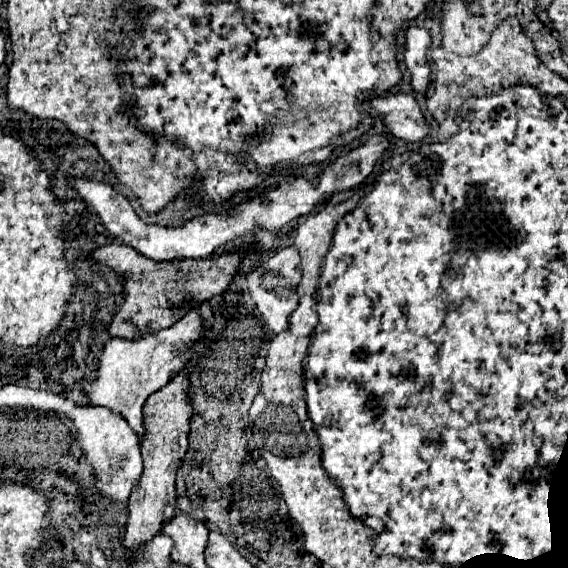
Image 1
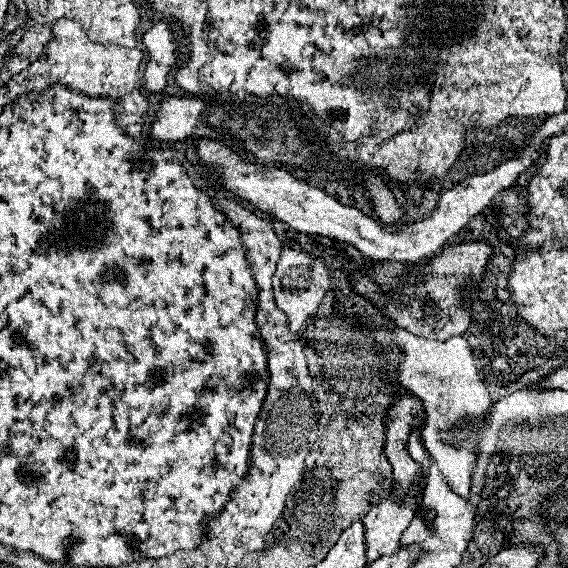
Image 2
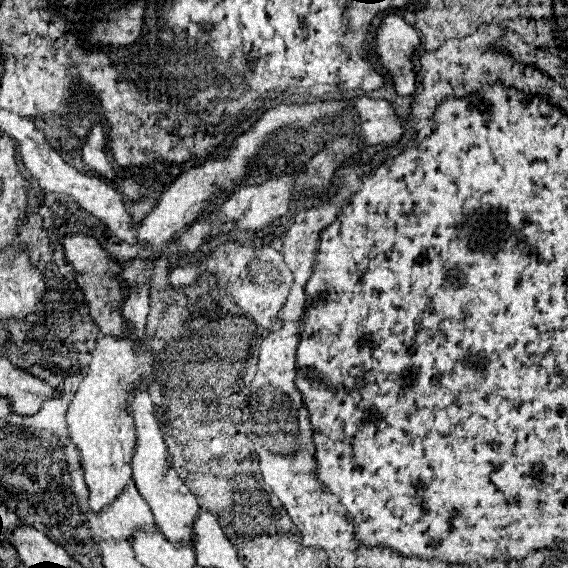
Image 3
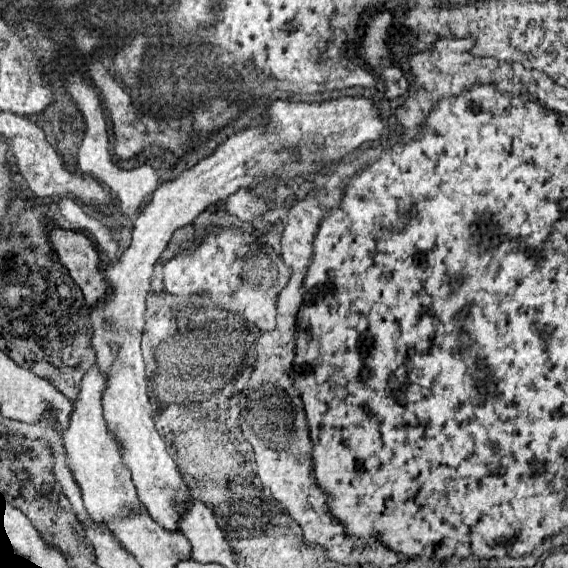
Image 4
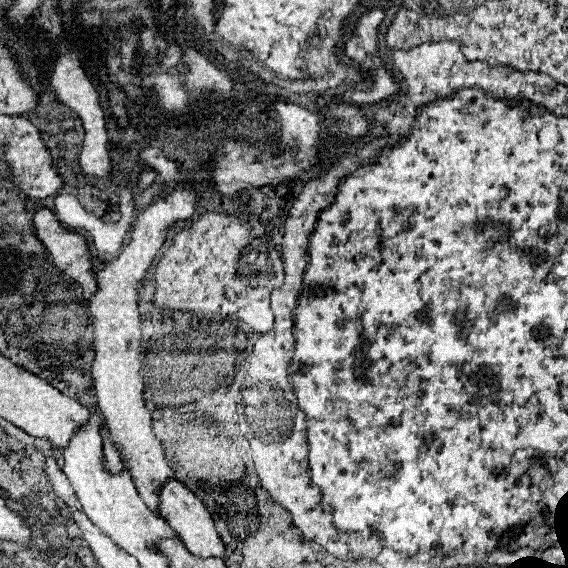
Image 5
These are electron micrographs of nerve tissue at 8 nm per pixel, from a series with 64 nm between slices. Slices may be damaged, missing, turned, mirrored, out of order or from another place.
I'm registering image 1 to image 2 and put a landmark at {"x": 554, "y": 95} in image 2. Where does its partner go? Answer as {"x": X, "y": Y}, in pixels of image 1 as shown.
{"x": 13, "y": 95}

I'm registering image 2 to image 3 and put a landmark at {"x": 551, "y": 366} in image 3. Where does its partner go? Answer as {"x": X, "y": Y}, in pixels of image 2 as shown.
{"x": 16, "y": 366}

